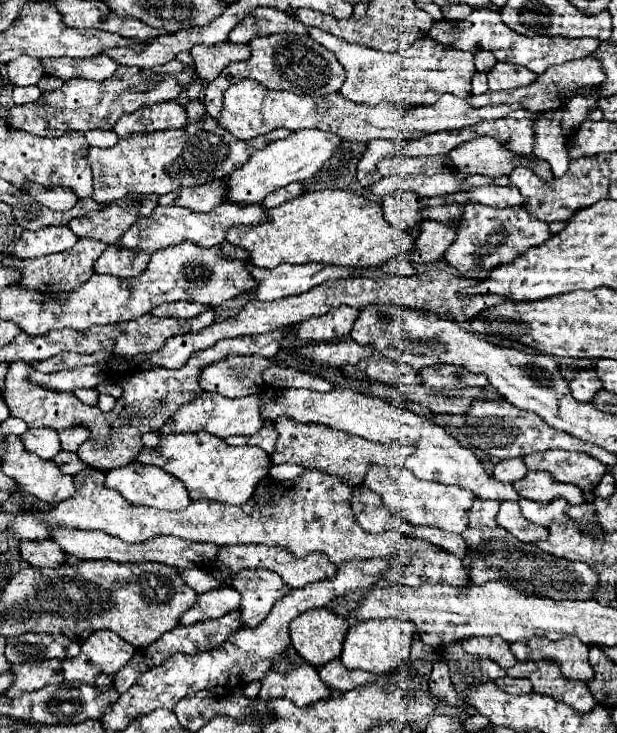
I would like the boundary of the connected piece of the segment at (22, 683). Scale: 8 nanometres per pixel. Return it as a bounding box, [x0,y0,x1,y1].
[7,659,63,697]

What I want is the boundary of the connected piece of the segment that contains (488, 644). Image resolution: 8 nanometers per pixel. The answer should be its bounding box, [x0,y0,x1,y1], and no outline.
[461,637,517,669]

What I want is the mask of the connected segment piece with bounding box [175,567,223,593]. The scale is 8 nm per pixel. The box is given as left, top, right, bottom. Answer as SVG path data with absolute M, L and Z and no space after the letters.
M175 567L175 571L179 571L181 579L183 579L191 589L195 589L197 593L205 593L205 591L211 591L211 589L217 589L217 587L223 585L223 583L219 583L219 579L207 575L207 573L201 571L199 567L191 567L191 569Z

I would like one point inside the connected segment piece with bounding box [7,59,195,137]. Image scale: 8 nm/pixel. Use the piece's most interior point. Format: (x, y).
(80, 105)

